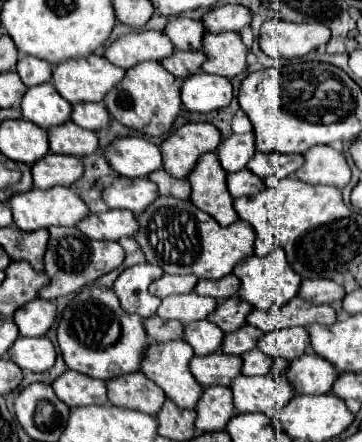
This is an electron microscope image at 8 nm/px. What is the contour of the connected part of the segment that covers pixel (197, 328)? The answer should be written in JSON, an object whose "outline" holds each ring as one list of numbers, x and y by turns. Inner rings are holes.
{"outline":[[199,320,185,326,185,340,193,346,197,356,209,356,213,352,219,352,223,338,225,334,221,332,221,328,217,328,217,324,209,320]]}

